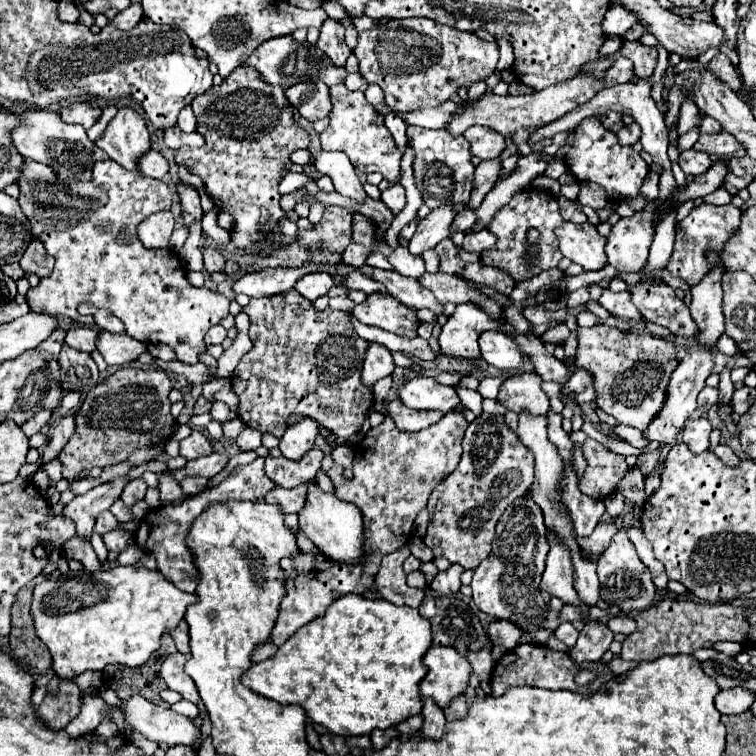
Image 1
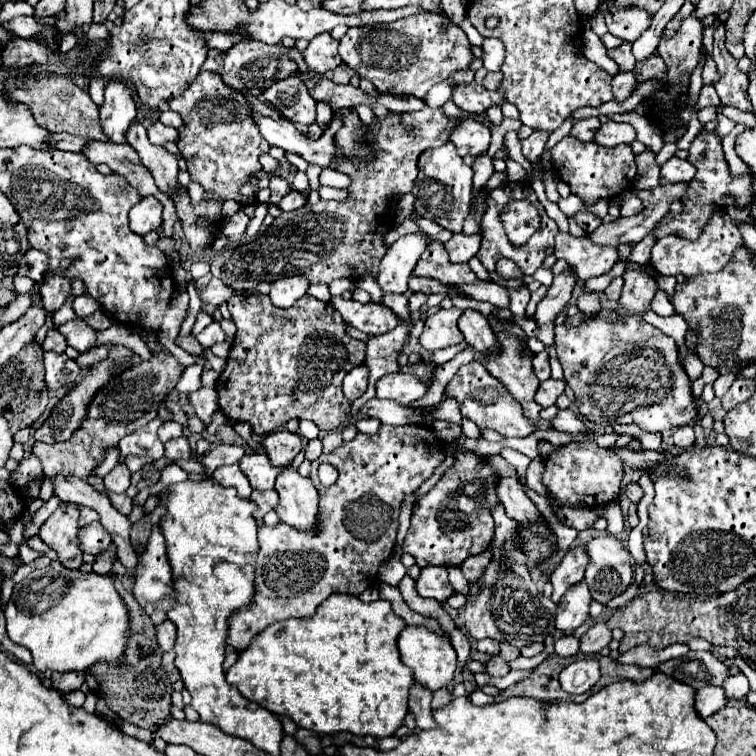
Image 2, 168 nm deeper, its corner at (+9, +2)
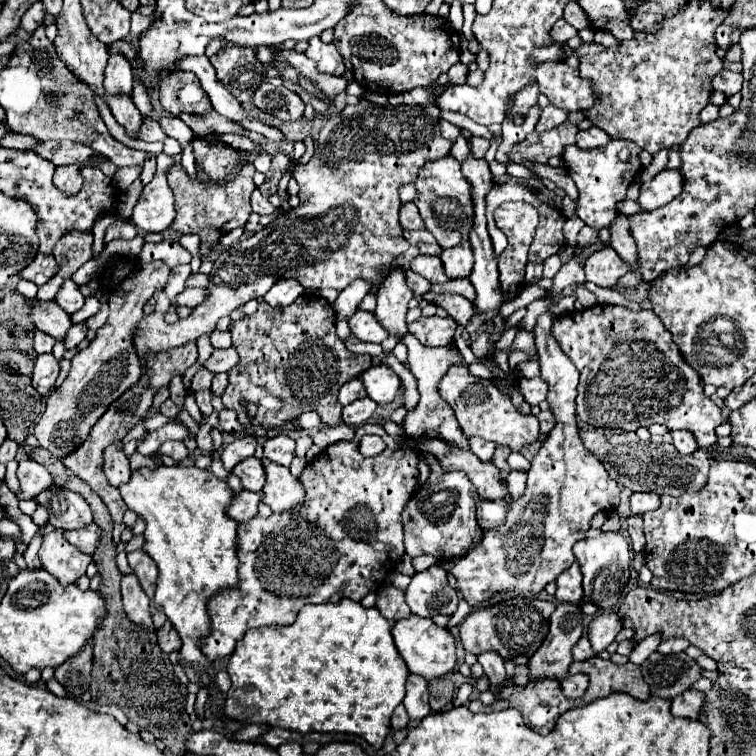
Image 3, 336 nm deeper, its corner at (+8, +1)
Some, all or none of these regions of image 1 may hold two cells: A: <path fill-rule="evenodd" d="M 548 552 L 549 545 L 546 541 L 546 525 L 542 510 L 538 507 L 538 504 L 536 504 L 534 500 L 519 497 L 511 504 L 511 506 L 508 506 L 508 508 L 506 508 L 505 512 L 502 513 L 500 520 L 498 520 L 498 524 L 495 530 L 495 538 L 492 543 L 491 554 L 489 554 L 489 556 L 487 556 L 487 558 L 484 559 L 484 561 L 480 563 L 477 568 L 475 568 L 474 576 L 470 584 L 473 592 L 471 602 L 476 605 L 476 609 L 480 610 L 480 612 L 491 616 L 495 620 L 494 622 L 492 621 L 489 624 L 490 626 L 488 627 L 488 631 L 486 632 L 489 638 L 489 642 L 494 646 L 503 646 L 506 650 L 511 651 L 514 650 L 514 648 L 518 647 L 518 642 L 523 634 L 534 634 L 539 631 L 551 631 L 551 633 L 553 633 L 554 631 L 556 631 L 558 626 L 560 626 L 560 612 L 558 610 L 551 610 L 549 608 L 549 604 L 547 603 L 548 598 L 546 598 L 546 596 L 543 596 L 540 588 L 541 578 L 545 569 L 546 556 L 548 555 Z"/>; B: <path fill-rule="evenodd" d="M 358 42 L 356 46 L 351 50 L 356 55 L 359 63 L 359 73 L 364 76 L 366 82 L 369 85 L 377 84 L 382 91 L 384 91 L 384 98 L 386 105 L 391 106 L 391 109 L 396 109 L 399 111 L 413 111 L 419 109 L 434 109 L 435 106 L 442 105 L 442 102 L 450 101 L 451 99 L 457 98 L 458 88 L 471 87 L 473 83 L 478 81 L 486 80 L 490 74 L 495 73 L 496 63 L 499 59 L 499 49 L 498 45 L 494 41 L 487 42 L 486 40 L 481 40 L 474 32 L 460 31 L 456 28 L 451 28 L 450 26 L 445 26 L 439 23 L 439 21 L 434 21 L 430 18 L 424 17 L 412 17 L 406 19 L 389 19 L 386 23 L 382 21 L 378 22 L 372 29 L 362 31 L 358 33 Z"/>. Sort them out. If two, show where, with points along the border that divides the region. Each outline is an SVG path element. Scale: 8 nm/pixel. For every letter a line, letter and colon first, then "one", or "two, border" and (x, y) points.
A: two, border (495, 621), (511, 621), (523, 633)
B: one

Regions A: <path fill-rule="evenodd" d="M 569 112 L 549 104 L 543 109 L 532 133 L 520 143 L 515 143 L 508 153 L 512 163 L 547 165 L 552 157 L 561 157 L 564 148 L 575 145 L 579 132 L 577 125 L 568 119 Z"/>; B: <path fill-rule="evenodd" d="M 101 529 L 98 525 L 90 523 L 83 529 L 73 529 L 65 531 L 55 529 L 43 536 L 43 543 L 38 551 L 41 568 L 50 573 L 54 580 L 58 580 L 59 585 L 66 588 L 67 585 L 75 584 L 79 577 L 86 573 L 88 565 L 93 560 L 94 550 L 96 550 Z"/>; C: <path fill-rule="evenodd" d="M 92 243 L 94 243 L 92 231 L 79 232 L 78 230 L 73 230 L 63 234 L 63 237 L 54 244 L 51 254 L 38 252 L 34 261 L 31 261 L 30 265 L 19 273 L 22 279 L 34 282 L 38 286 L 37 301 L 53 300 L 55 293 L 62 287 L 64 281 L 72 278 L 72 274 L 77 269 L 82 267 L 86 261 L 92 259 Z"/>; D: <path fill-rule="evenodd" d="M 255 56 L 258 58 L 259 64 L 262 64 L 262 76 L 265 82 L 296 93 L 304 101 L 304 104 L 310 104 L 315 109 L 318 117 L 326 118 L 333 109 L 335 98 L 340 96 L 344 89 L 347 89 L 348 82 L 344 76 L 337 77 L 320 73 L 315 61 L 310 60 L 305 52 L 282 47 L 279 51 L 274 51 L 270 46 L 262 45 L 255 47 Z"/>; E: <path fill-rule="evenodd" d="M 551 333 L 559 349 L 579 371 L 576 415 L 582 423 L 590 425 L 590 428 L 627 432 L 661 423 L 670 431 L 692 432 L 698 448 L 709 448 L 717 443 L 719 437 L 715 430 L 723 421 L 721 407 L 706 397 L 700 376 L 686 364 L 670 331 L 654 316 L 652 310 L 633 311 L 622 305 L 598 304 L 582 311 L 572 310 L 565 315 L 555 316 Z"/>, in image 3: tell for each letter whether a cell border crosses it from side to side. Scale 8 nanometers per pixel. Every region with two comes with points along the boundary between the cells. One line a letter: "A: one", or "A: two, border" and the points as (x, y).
A: two, border (566, 121), (544, 132), (534, 130)
B: two, border (65, 532), (63, 536), (72, 545), (92, 555)
C: two, border (50, 255), (53, 257), (58, 270), (51, 278), (38, 286)
D: one
E: one

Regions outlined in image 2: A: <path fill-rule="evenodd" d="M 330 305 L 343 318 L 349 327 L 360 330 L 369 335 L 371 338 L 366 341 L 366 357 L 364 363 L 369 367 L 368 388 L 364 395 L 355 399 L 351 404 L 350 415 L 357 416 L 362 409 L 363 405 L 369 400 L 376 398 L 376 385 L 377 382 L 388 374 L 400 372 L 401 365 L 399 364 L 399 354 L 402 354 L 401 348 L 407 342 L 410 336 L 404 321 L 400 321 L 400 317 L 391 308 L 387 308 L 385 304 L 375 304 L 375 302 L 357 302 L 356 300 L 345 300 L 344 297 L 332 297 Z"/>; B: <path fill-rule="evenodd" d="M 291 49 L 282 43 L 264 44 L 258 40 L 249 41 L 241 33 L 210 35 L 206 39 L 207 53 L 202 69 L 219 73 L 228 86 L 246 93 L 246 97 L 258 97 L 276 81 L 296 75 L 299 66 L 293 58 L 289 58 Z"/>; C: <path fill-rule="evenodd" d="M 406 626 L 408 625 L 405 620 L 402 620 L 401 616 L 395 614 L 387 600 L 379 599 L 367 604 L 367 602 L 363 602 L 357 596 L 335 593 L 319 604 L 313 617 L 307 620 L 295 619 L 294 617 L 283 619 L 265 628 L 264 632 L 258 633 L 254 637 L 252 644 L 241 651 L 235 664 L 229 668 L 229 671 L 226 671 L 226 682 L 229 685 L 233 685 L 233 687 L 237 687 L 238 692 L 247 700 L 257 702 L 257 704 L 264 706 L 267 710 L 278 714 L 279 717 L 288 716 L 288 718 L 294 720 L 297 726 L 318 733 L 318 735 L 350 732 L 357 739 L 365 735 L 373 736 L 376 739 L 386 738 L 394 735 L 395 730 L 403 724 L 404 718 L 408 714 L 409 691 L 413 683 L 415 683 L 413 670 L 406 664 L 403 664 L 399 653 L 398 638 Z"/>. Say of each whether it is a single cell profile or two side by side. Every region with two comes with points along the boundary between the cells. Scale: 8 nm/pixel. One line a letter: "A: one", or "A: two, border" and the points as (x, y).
A: two, border (400, 321), (393, 329), (371, 337)
B: two, border (244, 37), (228, 49), (220, 50), (214, 48), (207, 52)
C: one

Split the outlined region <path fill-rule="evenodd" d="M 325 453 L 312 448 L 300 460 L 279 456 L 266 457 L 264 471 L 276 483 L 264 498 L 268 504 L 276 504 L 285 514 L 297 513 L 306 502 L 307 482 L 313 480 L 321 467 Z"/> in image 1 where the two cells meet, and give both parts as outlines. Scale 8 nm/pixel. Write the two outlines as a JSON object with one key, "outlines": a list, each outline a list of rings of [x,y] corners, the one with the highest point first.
{"outlines":[[[[312,448],[298,461],[290,460],[283,455],[279,458],[268,456],[264,461],[264,471],[266,476],[276,483],[276,487],[296,488],[315,478],[324,455],[320,449]]],[[[307,483],[292,489],[275,487],[266,494],[264,500],[268,504],[278,505],[285,514],[297,513],[305,506],[307,489]]]]}

